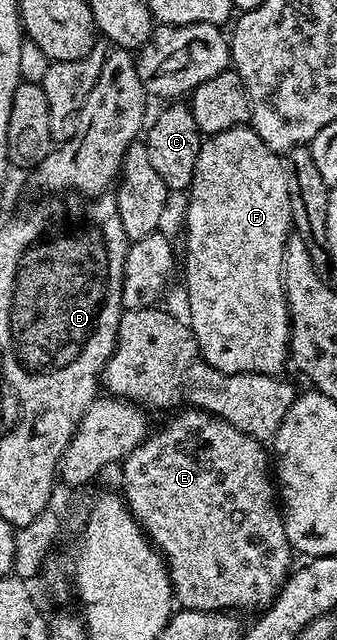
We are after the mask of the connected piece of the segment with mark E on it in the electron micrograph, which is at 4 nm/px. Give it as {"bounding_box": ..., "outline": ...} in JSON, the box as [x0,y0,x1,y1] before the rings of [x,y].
{"bounding_box":[123,408,295,612],"outline":[[[185,408],[177,414],[162,430],[154,429],[146,438],[145,443],[129,457],[133,462],[133,482],[123,482],[123,497],[129,506],[141,529],[149,535],[150,542],[161,551],[161,557],[165,559],[169,567],[169,579],[173,584],[173,592],[176,601],[186,610],[223,610],[226,612],[237,612],[241,610],[253,610],[256,606],[265,608],[276,598],[285,579],[289,577],[294,569],[295,551],[289,545],[287,532],[285,531],[285,520],[279,509],[278,499],[275,497],[275,482],[271,477],[271,458],[265,455],[265,450],[258,439],[244,434],[222,418],[214,418],[206,410],[200,408]]]}

